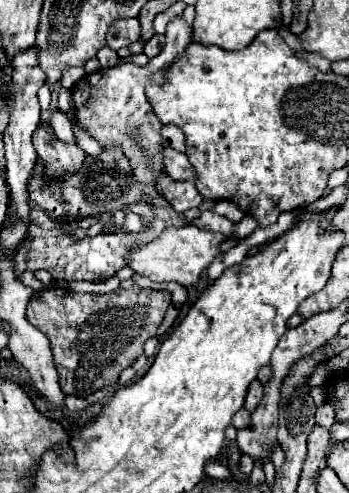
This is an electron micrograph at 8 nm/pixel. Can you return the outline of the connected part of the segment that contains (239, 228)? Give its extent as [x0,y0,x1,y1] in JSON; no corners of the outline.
[226,215,257,239]

